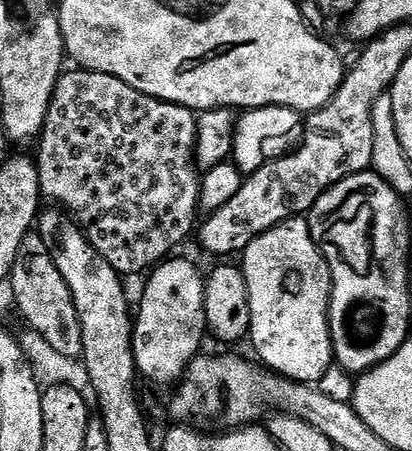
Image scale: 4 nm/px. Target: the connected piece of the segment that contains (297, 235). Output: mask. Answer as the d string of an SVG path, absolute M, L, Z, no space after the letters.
M299 217L268 229L268 233L256 237L241 252L241 259L240 268L247 279L251 303L248 339L258 350L257 358L283 379L321 384L330 366L333 368L336 363L330 332L330 290L334 282L322 248L312 237L309 222Z

